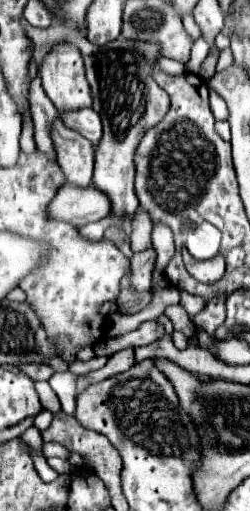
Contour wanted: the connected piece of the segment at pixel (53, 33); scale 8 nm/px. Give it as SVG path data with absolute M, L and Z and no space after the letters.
M23 17L20 21L29 38L34 41L36 51L44 49L46 43L48 47L74 45L80 51L86 65L86 79L90 83L94 97L94 111L102 117L104 125L104 137L96 151L94 185L110 197L112 215L136 213L138 197L134 193L134 173L136 173L134 153L144 133L164 119L170 105L168 103L170 99L152 77L152 71L160 57L160 45L156 41L134 41L118 37L116 41L98 47L90 43L86 35L78 33L76 29L68 29L58 23L52 23L48 29L38 29L28 24Z

